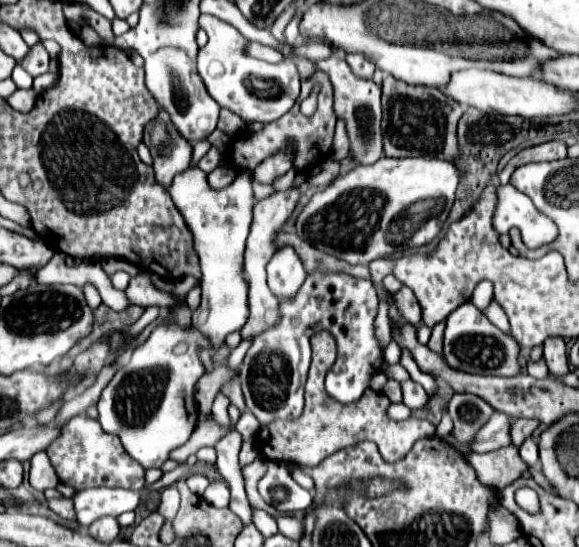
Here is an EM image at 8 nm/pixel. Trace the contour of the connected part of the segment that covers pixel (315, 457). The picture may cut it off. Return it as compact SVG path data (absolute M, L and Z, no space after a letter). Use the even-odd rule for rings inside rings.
M320 331L312 337L312 365L306 381L306 405L298 419L292 421L272 421L270 425L262 427L256 439L256 447L260 453L272 461L284 463L300 463L304 467L316 467L326 457L352 447L360 441L372 441L378 445L378 451L384 461L394 463L402 459L418 439L426 439L436 435L436 427L428 420L417 419L417 425L408 425L406 421L390 421L386 417L386 409L390 399L382 393L368 389L360 401L342 405L328 397L324 391L324 377L328 369L334 365L337 357L336 341L330 333Z

